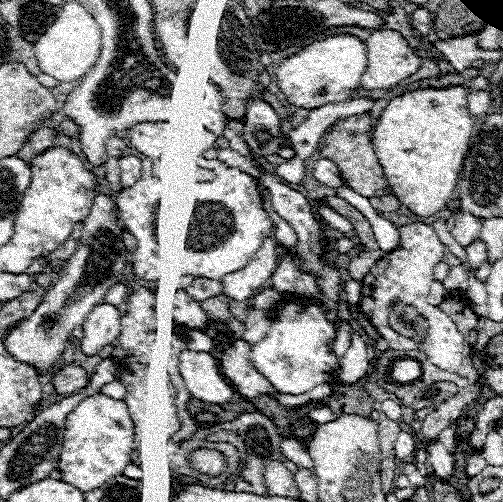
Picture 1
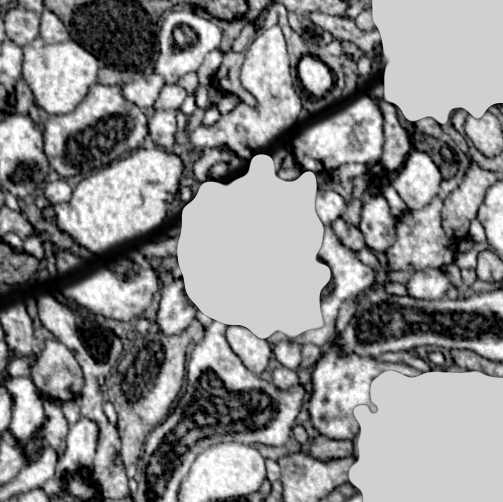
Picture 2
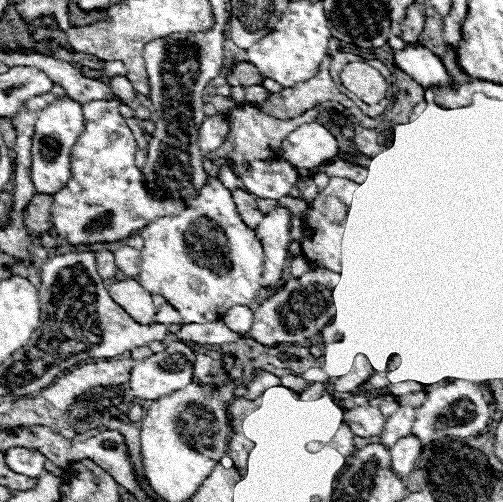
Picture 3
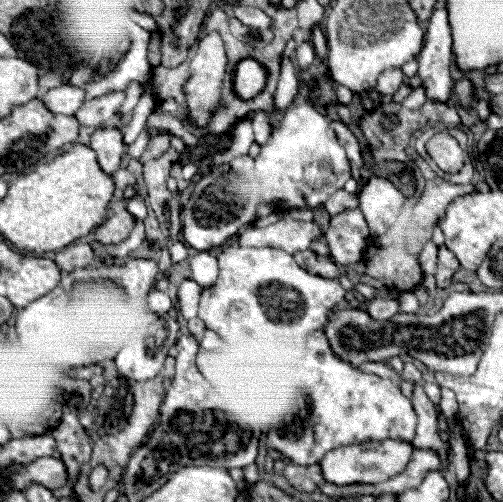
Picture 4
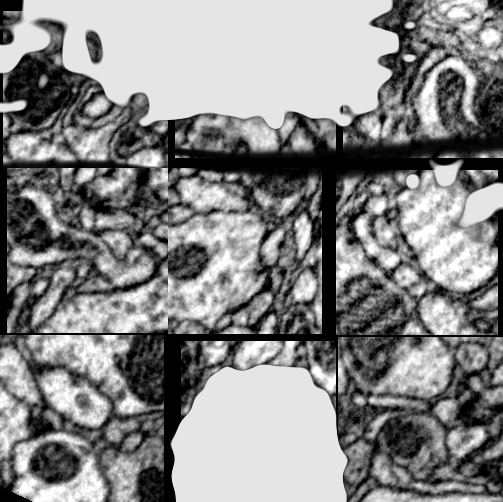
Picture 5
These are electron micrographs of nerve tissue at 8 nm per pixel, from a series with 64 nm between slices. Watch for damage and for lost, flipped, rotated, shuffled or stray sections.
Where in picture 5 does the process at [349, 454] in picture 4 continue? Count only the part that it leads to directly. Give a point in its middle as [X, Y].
[78, 401]

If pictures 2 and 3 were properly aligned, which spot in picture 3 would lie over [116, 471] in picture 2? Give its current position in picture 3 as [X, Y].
[0, 422]

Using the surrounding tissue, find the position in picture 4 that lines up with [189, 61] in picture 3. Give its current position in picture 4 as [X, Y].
[462, 327]

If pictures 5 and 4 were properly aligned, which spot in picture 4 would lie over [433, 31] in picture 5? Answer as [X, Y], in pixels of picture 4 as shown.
[144, 0]

